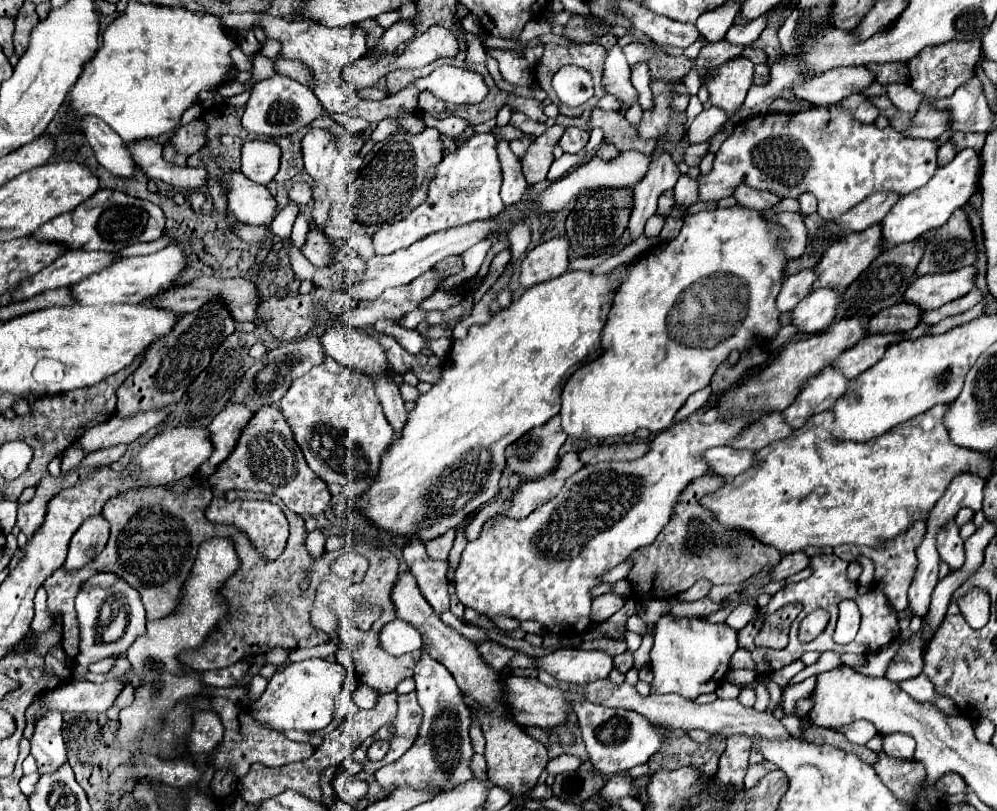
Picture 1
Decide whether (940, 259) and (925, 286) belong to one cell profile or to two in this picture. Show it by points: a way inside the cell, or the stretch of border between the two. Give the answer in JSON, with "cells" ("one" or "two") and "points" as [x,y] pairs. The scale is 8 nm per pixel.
{"cells":"two","points":[[916,277],[926,276],[927,274],[942,274],[947,272],[954,272],[955,270],[960,270],[961,268],[966,268],[967,266],[974,265]]}

